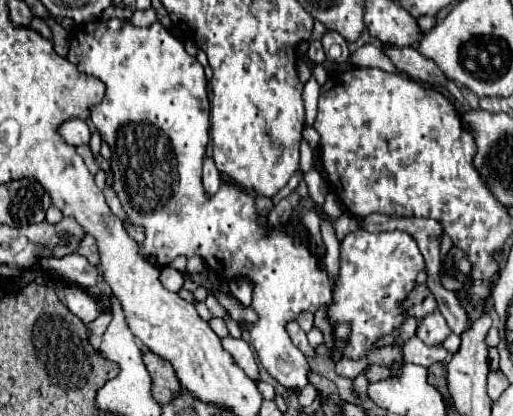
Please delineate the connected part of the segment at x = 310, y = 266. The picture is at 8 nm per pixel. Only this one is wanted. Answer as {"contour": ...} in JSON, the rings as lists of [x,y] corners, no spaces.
{"contour":[[[98,19],[82,25],[70,41],[66,59],[74,63],[80,73],[102,79],[106,85],[106,95],[96,107],[92,107],[90,119],[102,141],[106,141],[112,151],[112,189],[122,201],[128,219],[134,225],[144,225],[146,229],[142,253],[154,253],[162,267],[170,265],[178,255],[200,255],[210,269],[218,271],[226,279],[250,279],[254,285],[252,309],[258,311],[260,317],[250,331],[254,351],[258,353],[260,363],[280,385],[300,391],[308,383],[308,361],[290,341],[284,325],[296,319],[300,311],[316,311],[320,305],[330,303],[332,291],[328,275],[320,261],[310,253],[306,241],[290,237],[284,231],[270,231],[266,241],[266,227],[256,225],[258,215],[250,193],[224,183],[214,197],[206,197],[202,189],[202,161],[210,141],[210,101],[202,65],[196,57],[184,51],[184,45],[172,37],[162,23],[152,23],[152,27],[134,27],[130,21],[122,19]]]}

